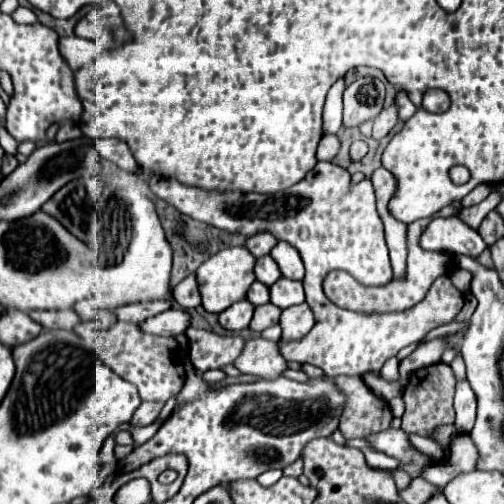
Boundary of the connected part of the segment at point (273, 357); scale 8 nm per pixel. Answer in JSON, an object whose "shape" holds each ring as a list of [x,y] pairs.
{"shape":[[[252,337],[244,343],[242,353],[234,361],[234,367],[240,373],[250,373],[260,379],[276,379],[286,369],[286,361],[282,361],[274,341]]]}

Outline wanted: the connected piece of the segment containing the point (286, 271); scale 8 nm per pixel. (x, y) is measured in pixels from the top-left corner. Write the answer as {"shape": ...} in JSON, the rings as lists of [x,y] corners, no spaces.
{"shape":[[[276,243],[274,249],[270,251],[270,255],[278,263],[278,267],[280,267],[280,271],[282,271],[284,277],[296,279],[296,281],[304,279],[304,263],[302,263],[298,251],[292,245]]]}

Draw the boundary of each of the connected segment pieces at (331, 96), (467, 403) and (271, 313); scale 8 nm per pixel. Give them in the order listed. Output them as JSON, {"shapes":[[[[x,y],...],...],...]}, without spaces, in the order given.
{"shapes":[[[[344,79],[336,81],[328,91],[322,115],[322,135],[334,135],[342,127],[342,91],[344,91]]],[[[458,381],[456,383],[456,397],[454,397],[454,409],[456,409],[456,429],[458,433],[470,433],[476,421],[476,397],[470,387],[470,383]]],[[[266,303],[266,305],[256,307],[254,317],[252,317],[252,323],[250,323],[250,329],[256,331],[256,333],[262,333],[264,329],[268,329],[268,327],[272,327],[272,325],[278,323],[280,313],[282,313],[282,309],[278,309],[272,303]]]]}

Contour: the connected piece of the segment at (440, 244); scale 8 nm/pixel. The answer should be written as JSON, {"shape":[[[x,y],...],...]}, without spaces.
{"shape":[[[436,217],[420,235],[420,247],[446,249],[452,253],[468,253],[472,257],[478,257],[488,245],[474,229],[470,229],[458,217],[448,217],[448,219]]]}

